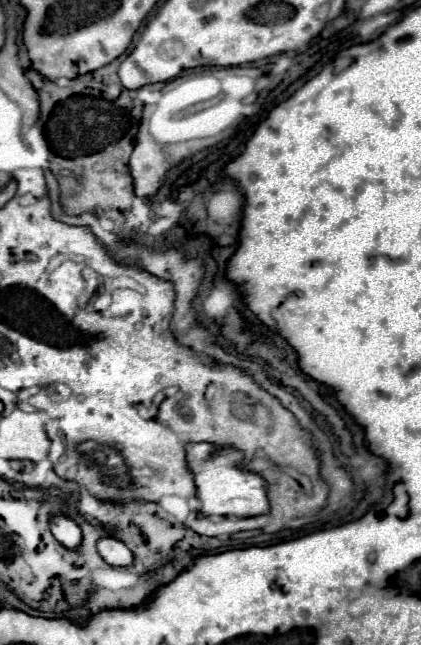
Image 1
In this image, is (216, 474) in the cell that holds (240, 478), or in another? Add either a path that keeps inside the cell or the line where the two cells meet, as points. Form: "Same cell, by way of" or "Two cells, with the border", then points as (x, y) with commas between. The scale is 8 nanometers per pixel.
Same cell, by way of (225, 474)

